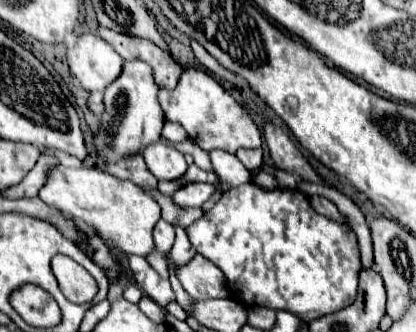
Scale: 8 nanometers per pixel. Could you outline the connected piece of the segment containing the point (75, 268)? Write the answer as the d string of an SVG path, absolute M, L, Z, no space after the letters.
M57 254L51 262L51 268L57 276L57 282L61 282L61 292L71 302L89 302L97 294L95 278L69 256Z

